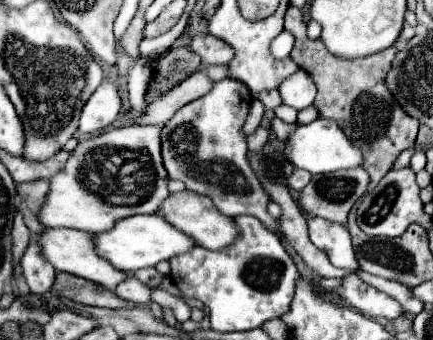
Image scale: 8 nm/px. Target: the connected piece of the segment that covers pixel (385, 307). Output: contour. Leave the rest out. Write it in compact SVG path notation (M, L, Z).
M349 274L343 278L343 284L333 290L341 300L345 300L349 306L357 308L361 314L371 318L399 318L403 316L401 304L387 296L385 292L379 292L377 288L365 284L357 274Z

